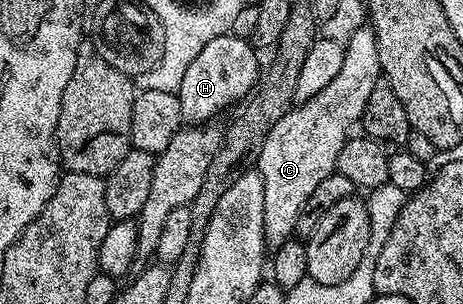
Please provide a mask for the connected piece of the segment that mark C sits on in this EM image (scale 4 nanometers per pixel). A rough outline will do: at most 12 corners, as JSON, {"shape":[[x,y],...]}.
{"shape":[[364,26],[321,94],[269,130],[257,165],[268,249],[337,171],[380,83]]}

